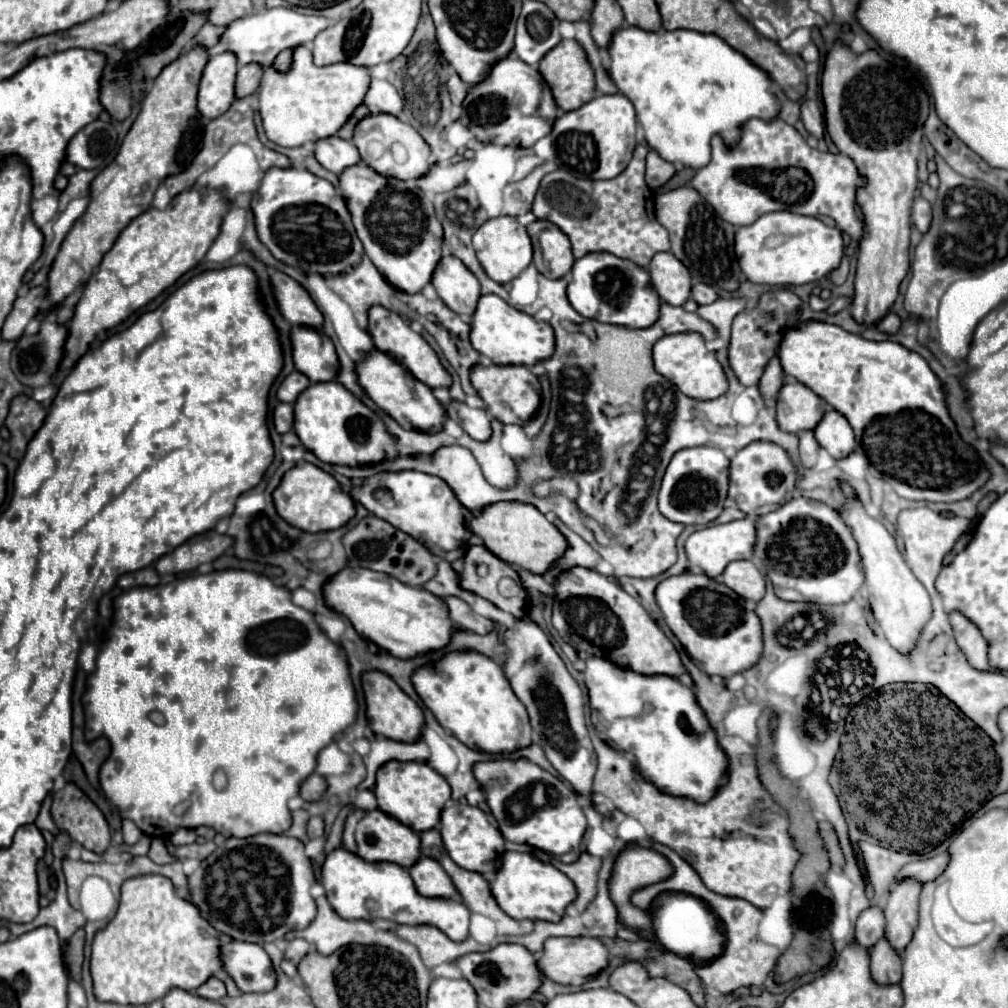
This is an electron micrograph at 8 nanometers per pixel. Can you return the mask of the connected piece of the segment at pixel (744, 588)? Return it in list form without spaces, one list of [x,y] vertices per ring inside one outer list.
[[[752,560],[730,562],[722,572],[722,582],[734,592],[738,592],[738,596],[742,596],[744,600],[758,602],[766,592],[764,576]]]

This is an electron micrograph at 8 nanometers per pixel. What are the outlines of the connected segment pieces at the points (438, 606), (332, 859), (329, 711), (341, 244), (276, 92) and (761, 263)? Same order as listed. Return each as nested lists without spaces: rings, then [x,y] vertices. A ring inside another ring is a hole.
[[[346,566],[342,572],[326,580],[322,594],[330,610],[344,614],[360,636],[366,636],[380,648],[388,650],[392,656],[412,658],[416,654],[440,650],[450,642],[454,626],[448,618],[444,600],[430,594],[428,590],[406,586],[382,572]]]
[[[334,848],[326,854],[320,866],[320,882],[326,890],[330,906],[346,920],[384,918],[396,924],[430,924],[442,930],[450,940],[464,940],[468,936],[470,910],[460,898],[426,898],[420,896],[410,880],[406,868],[390,862],[366,862],[344,848]]]
[[[222,570],[202,576],[178,578],[162,586],[126,590],[114,600],[112,620],[114,622],[108,626],[106,638],[98,650],[96,668],[94,672],[90,672],[86,680],[86,692],[82,696],[86,712],[86,740],[92,742],[98,736],[106,736],[112,744],[112,754],[100,766],[98,774],[102,794],[108,798],[108,802],[118,808],[122,818],[132,820],[150,838],[168,838],[178,828],[198,828],[198,826],[210,826],[216,832],[224,834],[226,838],[230,836],[248,838],[260,832],[282,834],[284,830],[288,830],[292,824],[288,798],[294,798],[298,794],[302,780],[314,772],[318,752],[324,746],[328,746],[338,732],[342,732],[356,720],[356,708],[358,708],[354,686],[348,676],[346,656],[342,648],[336,642],[328,640],[324,632],[316,626],[314,614],[296,606],[290,600],[290,592],[282,586],[272,584],[272,580],[266,576],[246,570]],[[216,770],[224,770],[228,778],[224,790],[216,790],[212,786],[212,774]],[[180,802],[190,802],[188,810],[182,816],[174,814],[174,806],[178,806]]]
[[[270,168],[262,178],[256,196],[258,200],[252,200],[250,208],[254,214],[258,238],[280,262],[316,274],[338,274],[344,272],[348,266],[360,262],[362,244],[354,232],[350,212],[346,208],[344,198],[328,180],[314,176],[306,168]]]
[[[300,44],[292,52],[292,64],[288,72],[280,72],[274,66],[264,66],[258,86],[260,118],[266,138],[278,146],[302,146],[320,138],[334,136],[338,128],[348,120],[368,90],[370,74],[366,68],[346,62],[330,66],[314,66],[312,52]]]
[[[768,212],[754,224],[738,228],[734,248],[746,278],[754,284],[766,286],[818,282],[834,272],[844,258],[844,240],[838,228],[830,228],[818,218],[794,212]]]

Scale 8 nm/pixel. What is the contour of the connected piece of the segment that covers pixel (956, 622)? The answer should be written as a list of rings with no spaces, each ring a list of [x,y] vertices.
[[[960,612],[950,614],[950,624],[954,628],[954,636],[962,652],[966,654],[968,662],[978,670],[988,670],[988,640],[982,636],[976,624],[972,624]]]

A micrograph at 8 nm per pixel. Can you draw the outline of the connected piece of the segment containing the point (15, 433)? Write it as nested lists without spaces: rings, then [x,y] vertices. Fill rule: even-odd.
[[[18,396],[12,402],[10,414],[6,418],[6,426],[12,434],[10,438],[10,456],[16,460],[22,460],[26,454],[26,446],[32,440],[32,436],[40,430],[44,424],[46,410],[42,404],[38,404],[32,398]]]

